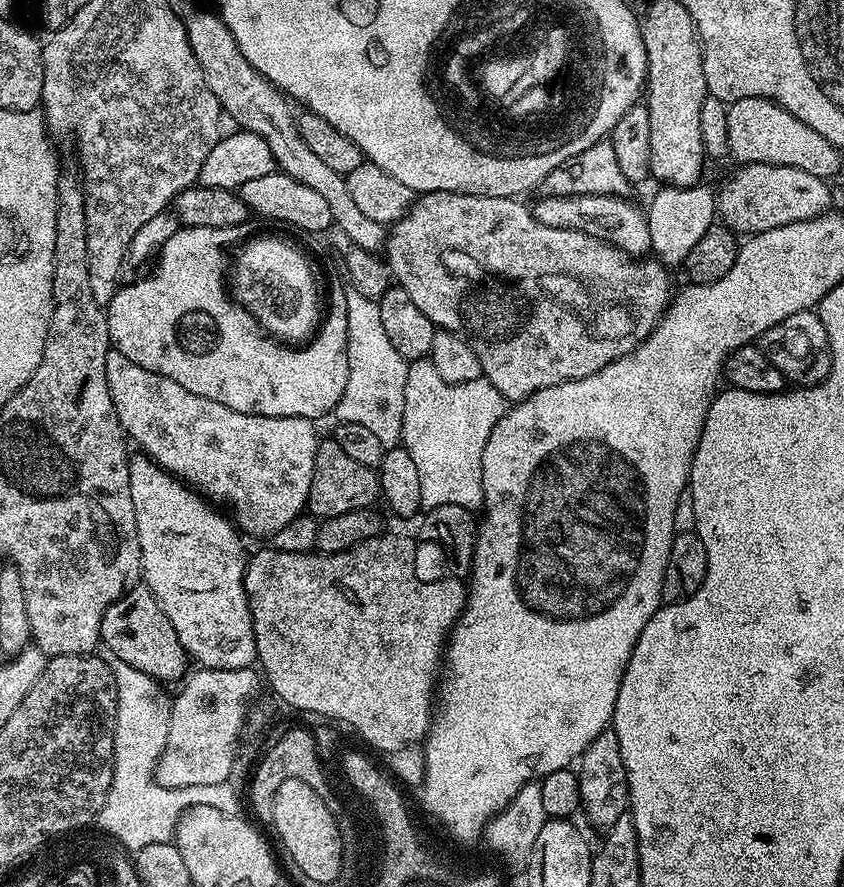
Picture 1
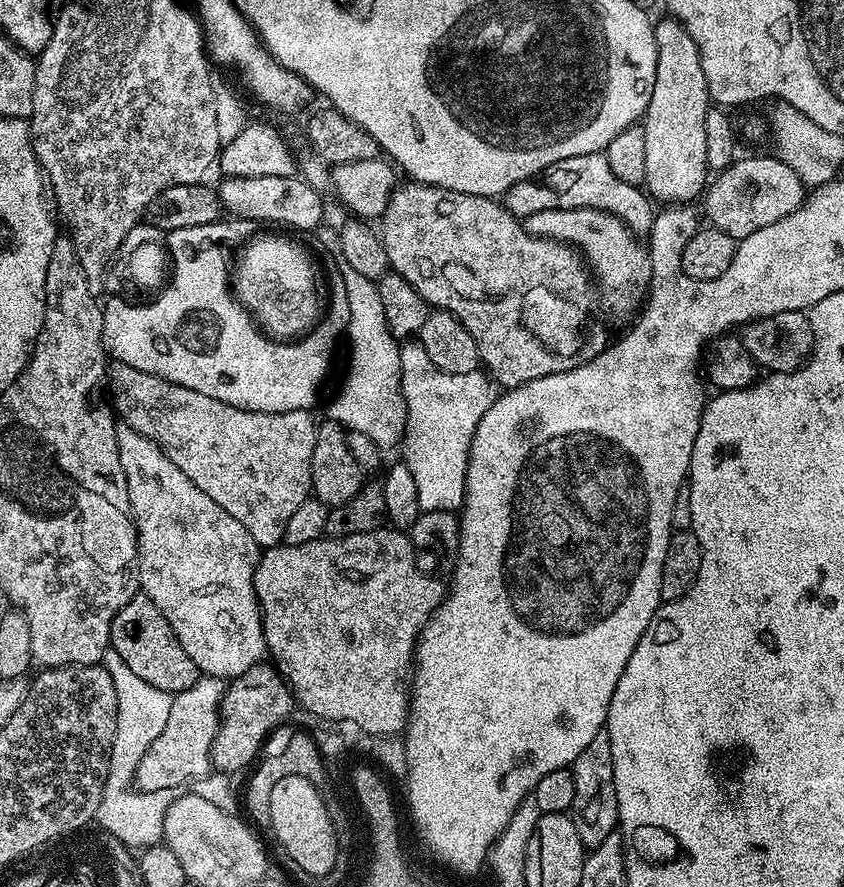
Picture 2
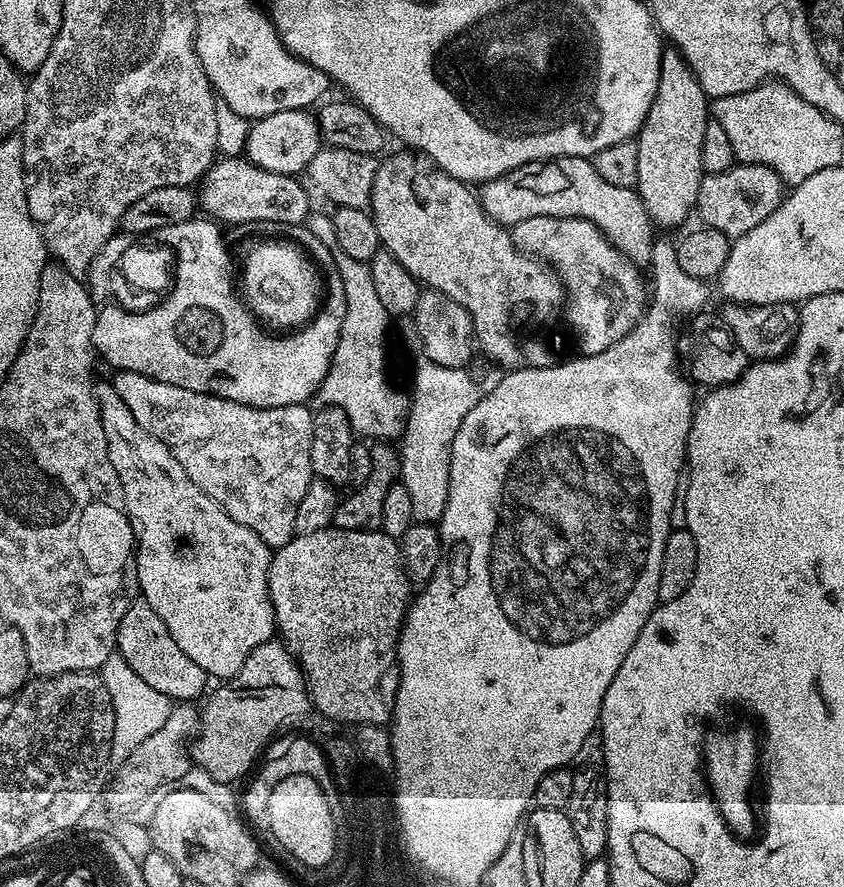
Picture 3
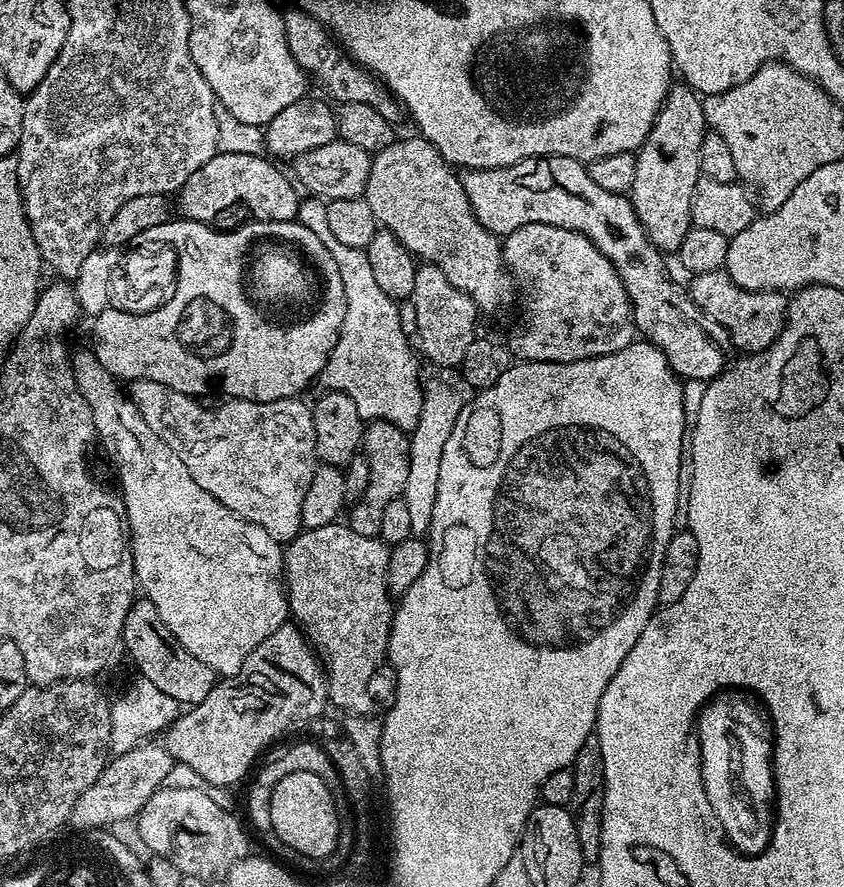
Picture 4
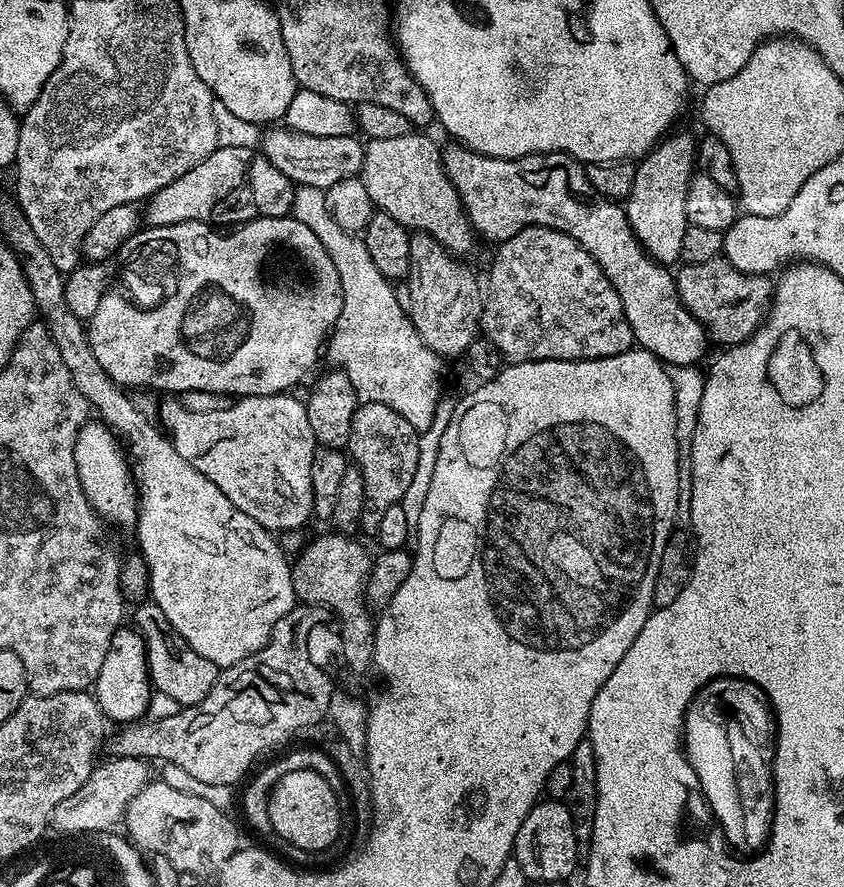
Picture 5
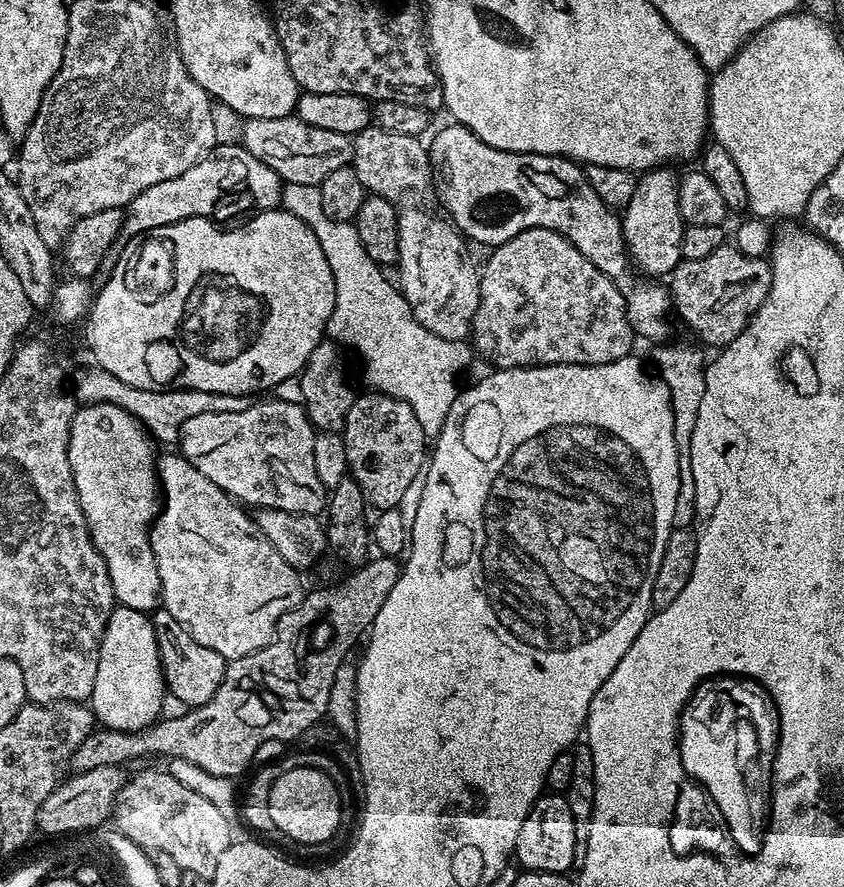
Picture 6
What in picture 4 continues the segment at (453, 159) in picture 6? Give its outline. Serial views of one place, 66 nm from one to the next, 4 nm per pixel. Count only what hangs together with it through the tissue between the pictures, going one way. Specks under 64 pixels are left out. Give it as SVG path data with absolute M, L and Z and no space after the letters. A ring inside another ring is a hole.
M531 156L528 160L501 168L467 169L460 176L460 181L466 190L466 198L470 198L470 206L478 222L497 238L508 236L514 230L531 224L562 226L590 238L590 242L594 242L594 246L598 246L598 250L602 250L602 254L610 258L618 278L622 278L628 299L632 301L632 321L636 324L637 333L647 343L662 350L666 362L681 381L715 380L729 367L728 352L731 353L733 347L728 331L718 326L714 318L710 318L692 301L685 285L683 288L678 281L672 280L668 264L664 261L667 260L665 253L656 248L654 242L650 242L646 230L642 230L642 222L638 222L638 214L631 199L628 196L610 194L610 190L602 190L602 186L598 186L594 178L590 178L585 161L569 156Z

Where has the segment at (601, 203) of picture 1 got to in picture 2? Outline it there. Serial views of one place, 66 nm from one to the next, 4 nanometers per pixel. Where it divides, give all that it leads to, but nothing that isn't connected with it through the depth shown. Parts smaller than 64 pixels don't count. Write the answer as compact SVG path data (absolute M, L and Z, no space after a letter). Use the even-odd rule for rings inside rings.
M543 208L536 214L523 217L524 229L532 236L541 236L547 240L557 240L559 244L567 244L576 249L586 261L591 275L598 287L598 304L612 316L628 316L632 311L645 303L652 282L652 267L648 257L648 249L641 237L631 232L618 217L598 208Z

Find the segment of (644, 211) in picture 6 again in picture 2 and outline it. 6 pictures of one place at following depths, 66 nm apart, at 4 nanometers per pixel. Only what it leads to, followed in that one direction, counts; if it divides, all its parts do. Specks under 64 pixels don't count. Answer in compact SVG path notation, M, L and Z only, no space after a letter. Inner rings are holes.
M663 18L664 20L656 20L652 34L656 43L657 62L654 70L654 90L650 94L650 102L646 106L642 117L644 125L644 133L646 134L646 178L644 179L643 187L646 189L649 197L653 201L659 202L661 205L669 204L687 204L695 201L703 193L709 179L710 169L706 162L706 114L710 107L708 99L708 87L706 86L706 74L702 74L702 58L698 58L698 46L694 46L694 38L690 38L690 34L681 26L679 22L671 18Z

